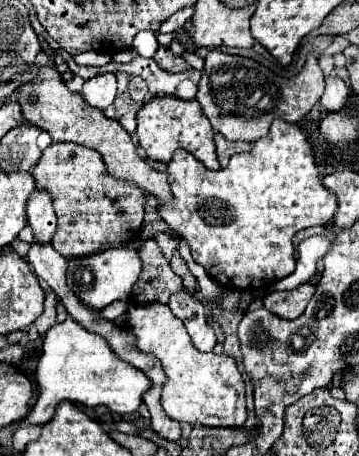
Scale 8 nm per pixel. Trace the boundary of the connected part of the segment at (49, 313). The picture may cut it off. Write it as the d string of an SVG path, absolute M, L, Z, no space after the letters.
M48 290L46 292L46 302L44 302L44 312L34 324L40 332L40 336L44 336L48 332L48 328L54 326L54 322L56 322L56 296L54 296L52 290Z

